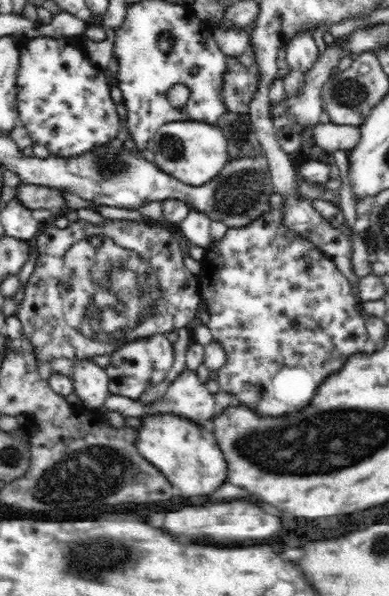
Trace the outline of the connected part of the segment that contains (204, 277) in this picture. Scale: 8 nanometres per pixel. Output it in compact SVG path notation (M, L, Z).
M273 191L268 197L268 203L271 206L269 213L263 213L259 219L255 219L255 221L251 221L247 225L238 228L228 228L225 237L220 241L212 242L211 245L205 248L204 256L200 261L201 272L196 277L198 278L198 290L202 297L203 305L210 315L210 321L207 326L211 330L214 340L223 346L223 350L227 354L225 365L217 370L220 390L237 397L239 404L253 407L253 410L257 409L257 414L279 417L279 415L289 413L289 409L293 413L299 411L299 409L303 409L311 401L313 389L317 385L321 385L321 381L325 377L329 377L331 373L335 373L337 369L341 369L341 365L347 361L349 355L353 355L353 353L357 353L357 351L363 349L359 343L367 341L367 333L365 333L365 316L361 316L359 311L357 311L357 305L361 303L357 299L354 288L351 287L347 277L341 273L329 255L323 253L313 242L306 239L304 235L296 233L296 231L285 225L283 210L285 210L286 203L283 194Z

